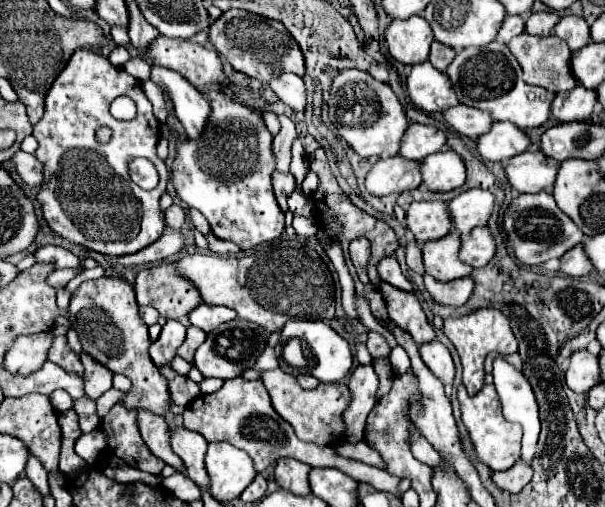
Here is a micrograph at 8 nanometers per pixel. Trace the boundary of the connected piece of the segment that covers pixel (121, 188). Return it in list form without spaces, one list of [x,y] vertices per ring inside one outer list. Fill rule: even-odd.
[[[90,49],[74,51],[46,93],[44,115],[34,125],[32,135],[38,141],[34,155],[42,163],[44,173],[36,199],[40,201],[44,219],[54,233],[70,243],[110,257],[136,253],[162,237],[166,219],[160,211],[158,199],[166,191],[170,173],[166,163],[156,155],[160,123],[154,117],[152,105],[138,79]],[[120,95],[130,97],[138,107],[132,121],[116,121],[108,111],[110,101]],[[100,127],[112,129],[108,143],[96,139]],[[136,157],[150,159],[156,165],[160,173],[156,189],[144,191],[130,179],[128,165]]]

